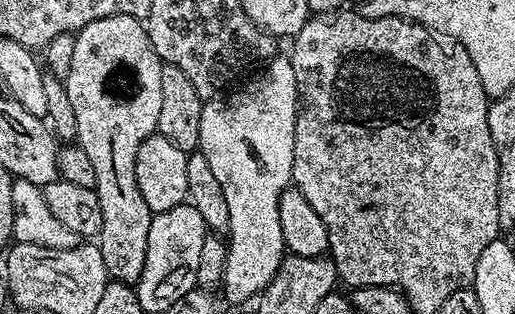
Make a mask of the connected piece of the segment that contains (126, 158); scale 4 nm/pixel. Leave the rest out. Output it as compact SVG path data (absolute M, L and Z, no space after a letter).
M134 16L99 18L83 26L74 40L75 50L72 51L70 70L63 83L67 98L71 100L71 110L75 112L76 143L86 152L95 170L94 189L103 210L99 247L106 273L114 280L136 285L137 279L143 274L147 258L147 230L151 213L147 202L143 202L143 194L139 194L139 182L135 182L135 154L139 154L142 142L157 132L159 106L163 102L163 62L151 46L151 38L144 23Z

